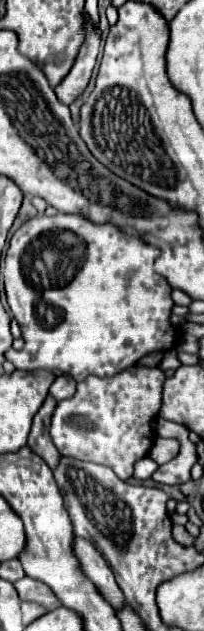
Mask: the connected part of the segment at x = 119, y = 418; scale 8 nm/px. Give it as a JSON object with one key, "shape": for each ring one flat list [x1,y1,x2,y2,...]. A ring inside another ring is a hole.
{"shape":[[131,367,125,369,123,373,117,373,115,377,87,377,85,381,77,383,77,393,71,399,59,401,53,413,51,439,55,447,59,449,61,455,107,465,115,471,119,479,125,481,131,479,135,463,149,453,157,437,153,431,153,421,159,415,163,381,165,381,165,373,159,367]]}

